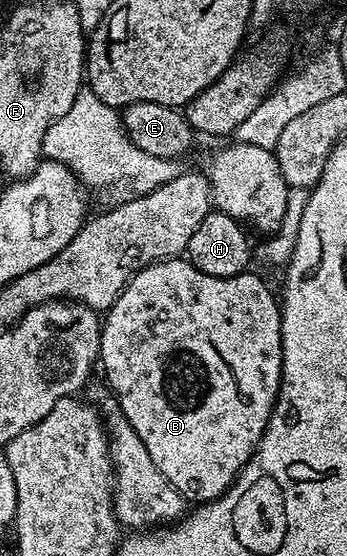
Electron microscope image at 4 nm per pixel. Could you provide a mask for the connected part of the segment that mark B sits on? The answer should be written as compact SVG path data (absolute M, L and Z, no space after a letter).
M187 257L168 258L164 262L155 262L146 268L142 268L135 276L128 281L126 288L118 296L118 300L114 300L114 304L103 315L102 325L100 327L100 357L99 365L104 365L104 374L108 377L107 385L110 387L111 393L116 395L116 403L120 405L120 410L126 416L126 420L130 420L130 424L134 428L134 432L138 432L138 436L142 439L142 444L146 444L146 452L150 452L150 460L154 460L154 464L158 464L158 472L162 472L162 476L166 476L166 480L170 480L170 484L174 484L174 488L178 488L178 492L184 495L185 499L192 504L203 504L212 502L215 498L221 498L236 481L240 470L252 458L253 452L256 451L256 445L262 440L266 424L272 415L272 409L276 403L276 397L280 391L280 377L282 376L282 324L280 323L280 302L272 295L272 290L253 272L245 272L234 276L233 278L223 278L222 276L206 276L206 272L202 272L188 261Z

